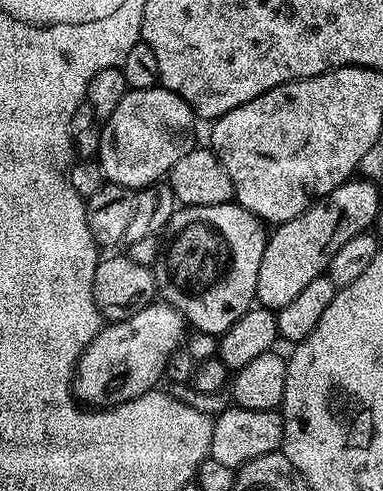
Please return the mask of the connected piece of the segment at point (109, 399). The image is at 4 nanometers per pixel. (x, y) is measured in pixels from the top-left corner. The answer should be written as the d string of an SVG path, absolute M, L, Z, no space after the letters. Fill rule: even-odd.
M155 302L149 304L140 314L132 314L127 320L115 320L107 323L98 331L89 347L82 349L82 356L74 370L73 395L83 405L91 408L112 408L132 398L140 398L140 394L155 391L158 383L163 383L169 358L175 351L183 347L188 336L186 319L171 304Z

